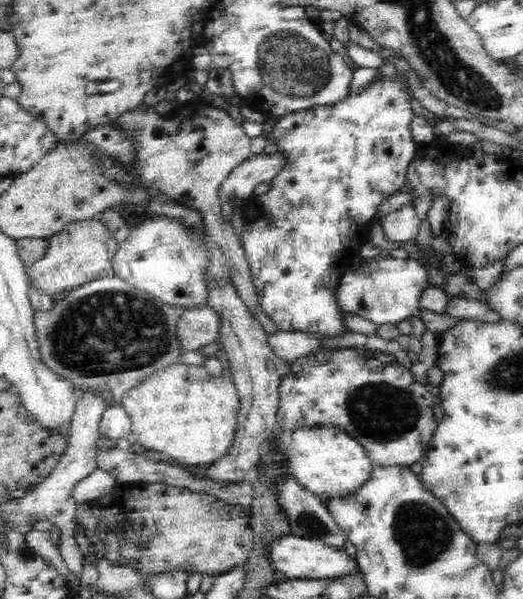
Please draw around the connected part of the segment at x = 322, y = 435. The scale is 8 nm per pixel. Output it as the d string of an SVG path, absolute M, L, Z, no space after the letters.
M331 425L299 426L291 430L286 459L296 481L323 503L335 495L353 494L370 477L374 467L364 446L347 431Z

